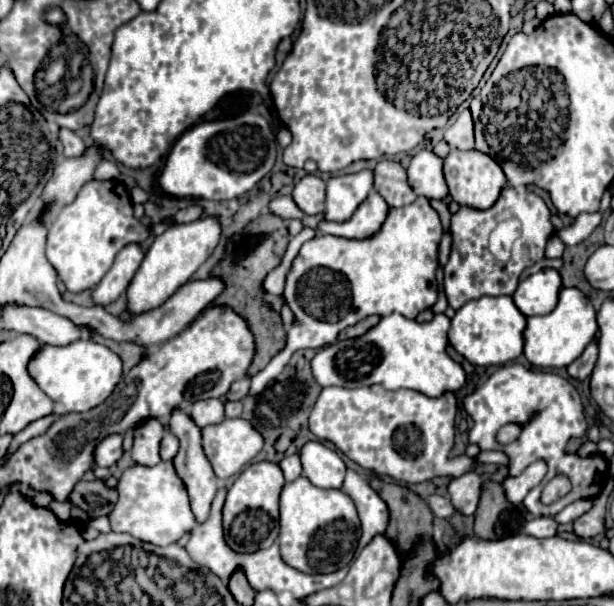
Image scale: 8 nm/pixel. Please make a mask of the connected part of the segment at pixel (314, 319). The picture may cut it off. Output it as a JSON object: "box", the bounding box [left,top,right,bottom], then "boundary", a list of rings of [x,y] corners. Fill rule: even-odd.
{"box":[250,197,442,393],"boundary":[[[416,197],[414,203],[404,205],[400,209],[390,207],[388,215],[380,227],[378,233],[366,239],[346,239],[336,235],[316,235],[314,239],[306,241],[292,261],[292,267],[286,275],[286,287],[284,287],[284,299],[288,307],[294,313],[294,323],[288,329],[286,335],[286,347],[276,353],[270,363],[252,375],[252,387],[250,393],[260,393],[264,385],[268,385],[272,379],[280,375],[280,371],[290,361],[292,353],[300,349],[318,349],[324,345],[330,345],[336,341],[338,333],[358,321],[362,321],[368,315],[388,315],[388,313],[400,313],[408,319],[414,319],[420,311],[430,309],[436,303],[438,289],[436,289],[436,269],[438,269],[438,243],[442,239],[442,225],[438,219],[438,213],[430,207],[430,201],[426,197]]]}

